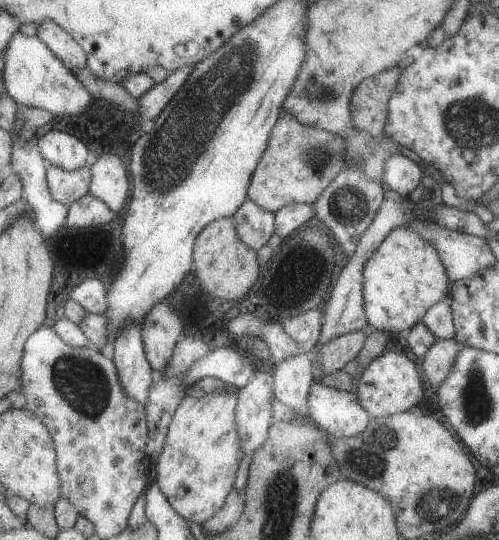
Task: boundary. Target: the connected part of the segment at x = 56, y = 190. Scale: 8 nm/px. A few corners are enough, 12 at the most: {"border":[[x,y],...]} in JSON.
{"border":[[50,165],[45,179],[52,198],[68,208],[88,193],[86,165],[65,171]]}

